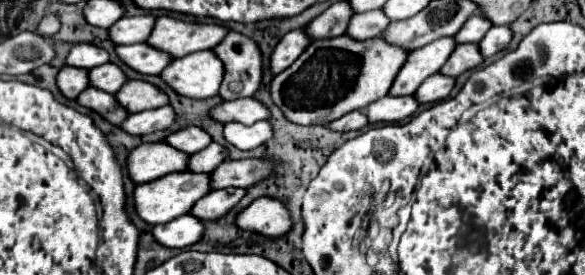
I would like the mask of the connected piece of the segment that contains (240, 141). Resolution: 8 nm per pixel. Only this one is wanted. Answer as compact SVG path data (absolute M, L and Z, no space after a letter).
M267 120L257 122L253 126L243 126L243 124L231 122L231 124L225 124L225 128L223 128L223 138L239 150L253 150L253 148L261 146L263 142L267 142L271 136L273 136L273 132L271 132L271 124Z

